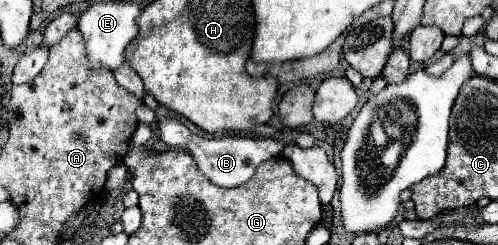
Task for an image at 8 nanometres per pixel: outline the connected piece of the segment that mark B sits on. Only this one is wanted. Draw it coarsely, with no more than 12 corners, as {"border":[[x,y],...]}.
{"border":[[145,104],[137,120],[185,148],[217,186],[245,184],[283,142],[251,136],[195,136],[179,120],[157,120]]}

